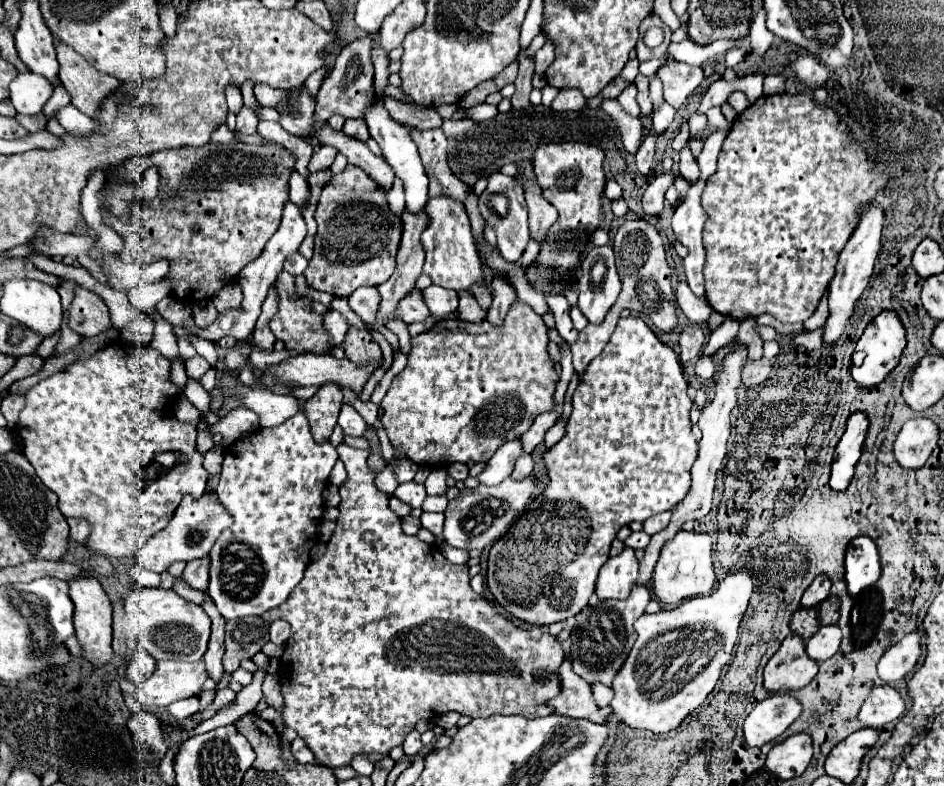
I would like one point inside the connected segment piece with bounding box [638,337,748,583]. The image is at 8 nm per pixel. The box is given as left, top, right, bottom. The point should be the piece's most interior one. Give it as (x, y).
(715, 420)

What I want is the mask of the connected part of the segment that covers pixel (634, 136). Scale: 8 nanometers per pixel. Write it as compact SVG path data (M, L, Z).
M602 99L600 105L608 115L612 115L612 119L616 121L620 135L622 135L622 143L624 149L630 155L636 155L636 151L640 149L640 143L644 139L644 129L642 129L642 121L638 117L630 117L628 113L624 113L624 109L620 107L620 103L616 99Z

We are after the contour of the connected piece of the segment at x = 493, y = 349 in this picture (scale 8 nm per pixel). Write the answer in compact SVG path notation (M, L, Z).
M518 299L512 303L500 327L480 321L458 327L456 331L446 331L446 321L438 321L432 329L412 337L408 365L394 377L382 399L384 415L380 421L398 453L406 453L418 465L444 467L454 461L480 463L490 459L504 441L522 437L540 413L554 407L558 375L552 365L548 355L548 329L542 317Z

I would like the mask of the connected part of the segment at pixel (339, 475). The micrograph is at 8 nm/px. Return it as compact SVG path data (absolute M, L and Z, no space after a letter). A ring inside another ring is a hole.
M336 463L336 465L334 465L334 469L332 469L332 473L330 473L330 483L332 483L332 485L336 485L336 487L340 487L346 479L348 479L346 467L344 467L342 463Z

